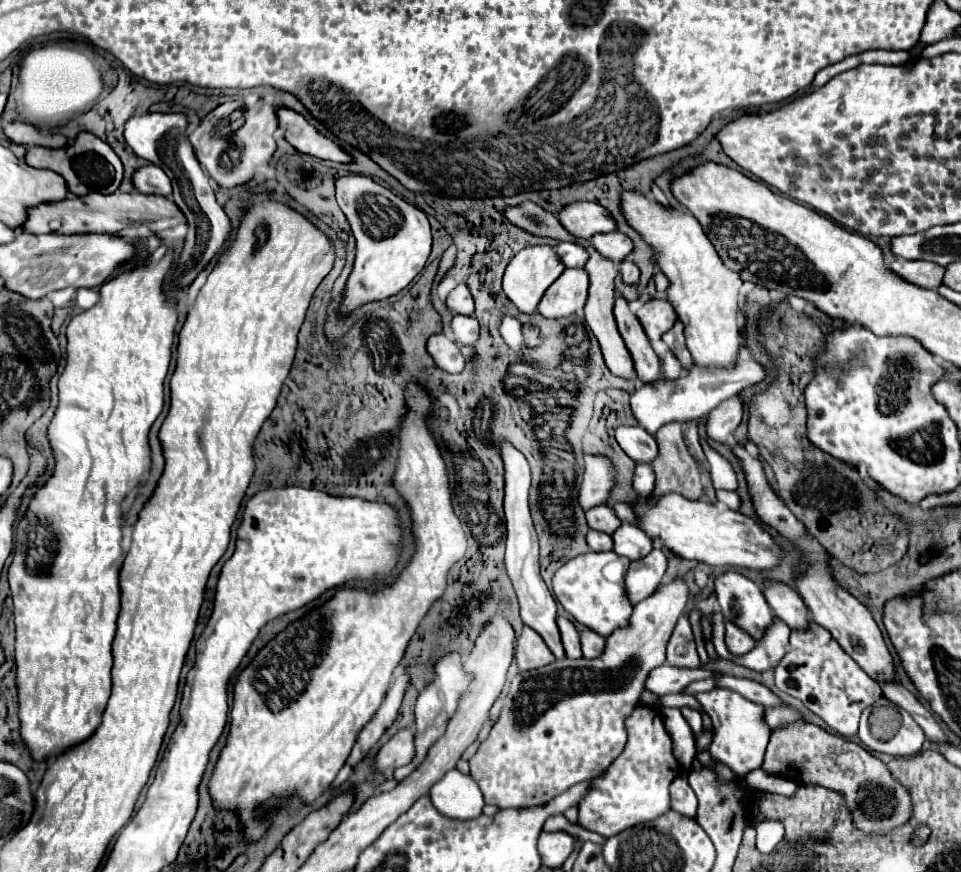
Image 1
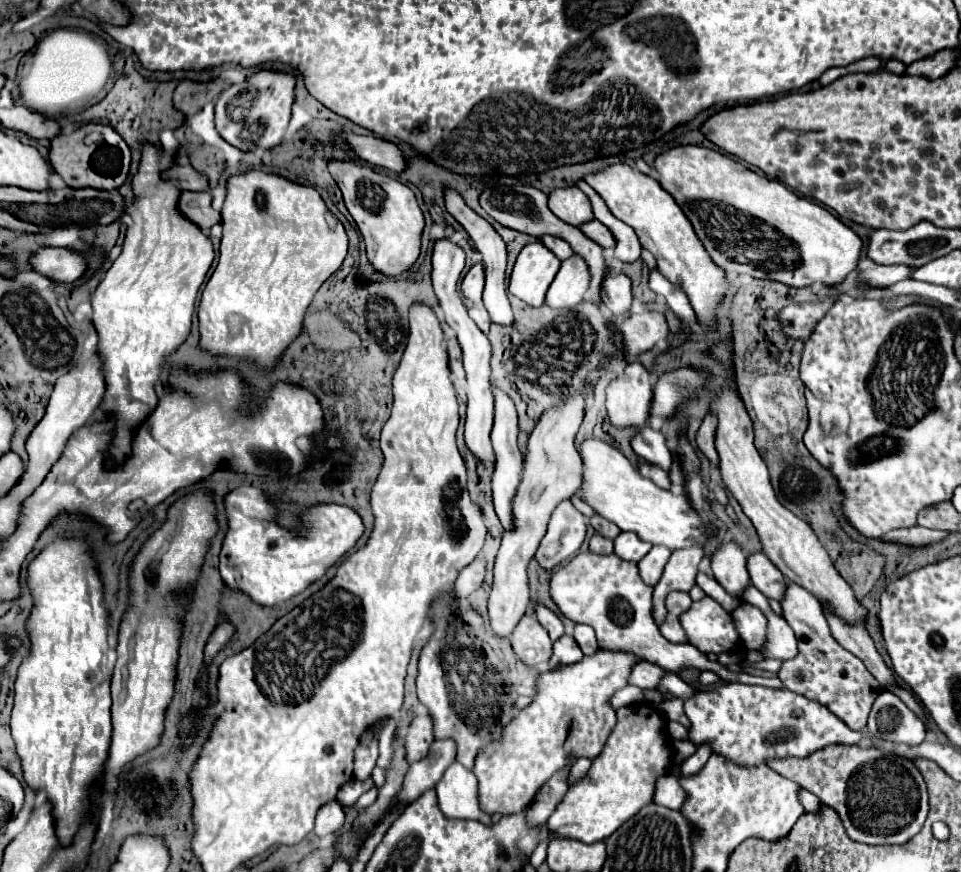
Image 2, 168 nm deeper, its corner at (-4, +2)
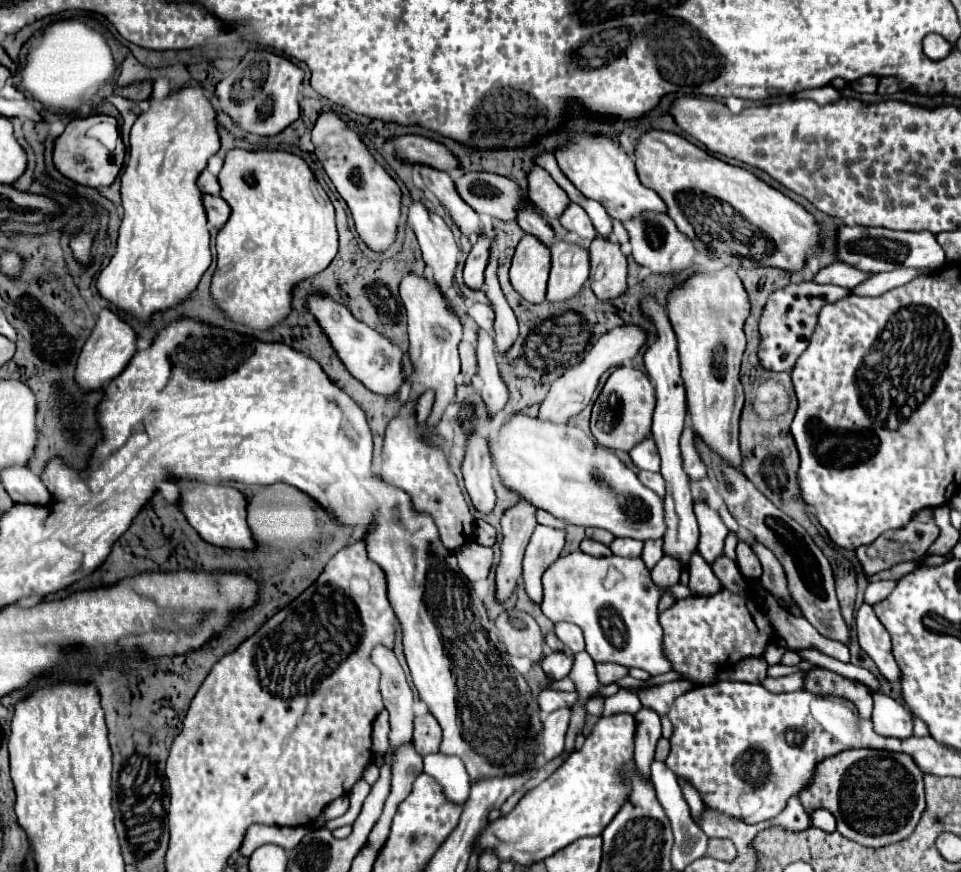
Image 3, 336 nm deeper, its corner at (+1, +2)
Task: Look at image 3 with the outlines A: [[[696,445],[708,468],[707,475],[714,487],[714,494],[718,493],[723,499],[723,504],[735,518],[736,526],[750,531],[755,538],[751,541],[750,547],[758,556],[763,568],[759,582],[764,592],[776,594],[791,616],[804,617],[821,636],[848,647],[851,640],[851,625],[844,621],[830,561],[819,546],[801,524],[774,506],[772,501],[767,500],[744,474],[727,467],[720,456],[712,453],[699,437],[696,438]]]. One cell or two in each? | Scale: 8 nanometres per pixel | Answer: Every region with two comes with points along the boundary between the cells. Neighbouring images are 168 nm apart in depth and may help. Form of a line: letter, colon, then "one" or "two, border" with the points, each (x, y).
A: two, border (755, 540), (765, 545), (781, 564), (785, 572), (791, 597), (803, 616)

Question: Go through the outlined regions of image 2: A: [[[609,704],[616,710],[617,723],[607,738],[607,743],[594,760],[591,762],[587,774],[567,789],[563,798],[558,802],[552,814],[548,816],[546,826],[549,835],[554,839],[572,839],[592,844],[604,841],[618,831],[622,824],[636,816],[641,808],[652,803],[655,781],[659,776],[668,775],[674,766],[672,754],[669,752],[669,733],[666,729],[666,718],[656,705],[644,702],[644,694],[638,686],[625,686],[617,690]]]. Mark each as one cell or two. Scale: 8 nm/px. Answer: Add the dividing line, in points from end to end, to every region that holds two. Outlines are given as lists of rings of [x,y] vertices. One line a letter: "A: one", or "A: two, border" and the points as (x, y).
A: two, border (643, 702), (621, 706), (616, 710)

